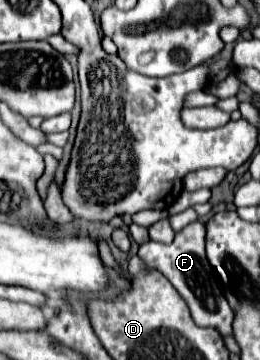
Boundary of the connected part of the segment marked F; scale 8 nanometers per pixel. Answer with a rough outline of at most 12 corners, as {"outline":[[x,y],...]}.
{"outline":[[205,225],[139,259],[163,273],[201,327],[233,337],[233,311],[205,257]]}

